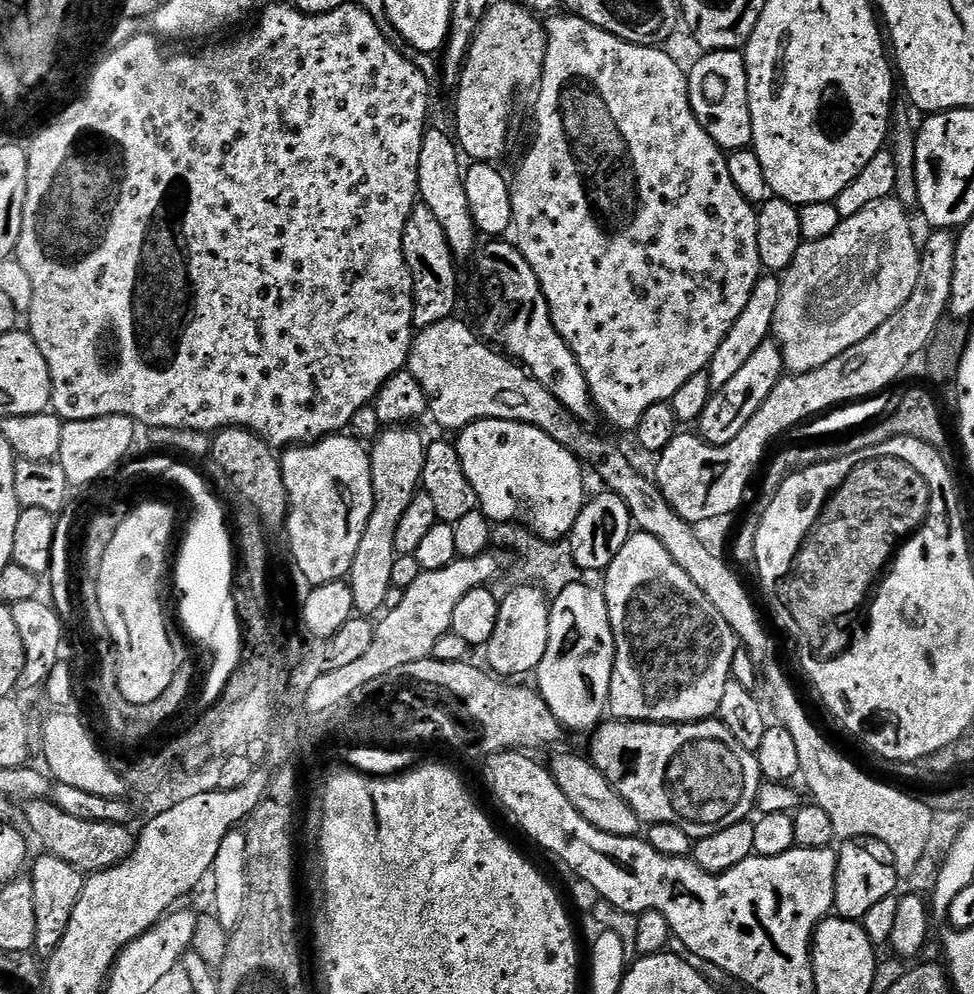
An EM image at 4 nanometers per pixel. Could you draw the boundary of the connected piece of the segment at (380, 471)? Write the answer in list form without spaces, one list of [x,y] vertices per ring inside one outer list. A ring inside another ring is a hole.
[[[389,427],[381,431],[370,448],[374,506],[346,577],[346,583],[354,594],[356,612],[365,618],[371,617],[371,612],[379,613],[385,607],[384,599],[394,592],[391,582],[391,570],[397,558],[394,534],[398,534],[398,522],[402,522],[402,514],[406,514],[406,506],[410,506],[424,478],[426,440],[412,428],[414,427]]]

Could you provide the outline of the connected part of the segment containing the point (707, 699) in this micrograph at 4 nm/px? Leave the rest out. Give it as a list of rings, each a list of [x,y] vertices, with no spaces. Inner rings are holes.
[[[625,550],[617,554],[614,562],[609,566],[607,572],[603,573],[602,591],[608,603],[608,613],[613,622],[619,622],[616,633],[616,657],[614,658],[614,670],[610,682],[610,694],[608,695],[608,712],[617,720],[637,720],[638,722],[650,722],[651,724],[695,724],[698,720],[713,719],[719,713],[722,694],[726,690],[726,682],[732,675],[732,663],[738,657],[738,641],[732,632],[731,626],[714,610],[710,598],[690,582],[690,578],[675,564],[673,560],[661,559],[661,564],[656,560],[640,560],[635,564],[632,561],[631,551]],[[664,607],[669,608],[668,616],[676,620],[676,624],[664,625]]]

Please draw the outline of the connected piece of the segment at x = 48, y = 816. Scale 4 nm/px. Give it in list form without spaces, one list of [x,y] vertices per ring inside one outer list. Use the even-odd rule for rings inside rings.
[[[51,799],[25,800],[24,820],[28,823],[27,831],[40,839],[40,844],[49,856],[62,858],[62,862],[70,862],[70,866],[80,869],[85,874],[101,872],[120,864],[134,850],[136,836],[131,827],[123,824],[107,824],[106,822],[82,822],[82,818],[74,818],[71,814],[62,814]]]

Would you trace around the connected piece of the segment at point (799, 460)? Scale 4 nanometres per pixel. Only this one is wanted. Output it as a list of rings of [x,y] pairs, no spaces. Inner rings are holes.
[[[912,388],[900,400],[900,405],[893,410],[889,416],[884,416],[881,420],[873,422],[869,428],[860,428],[857,432],[852,432],[849,436],[840,436],[837,440],[824,440],[821,444],[796,444],[793,448],[788,448],[785,452],[780,452],[772,460],[772,465],[768,468],[768,473],[764,476],[764,481],[760,484],[761,509],[770,506],[774,502],[774,494],[794,474],[806,470],[810,466],[818,466],[822,462],[834,462],[838,458],[846,458],[846,454],[858,454],[870,446],[878,446],[882,442],[890,442],[894,438],[918,438],[918,442],[926,442],[934,450],[942,454],[948,454],[952,444],[948,441],[948,432],[944,429],[944,420],[940,417],[940,408],[936,405],[936,400],[924,388]]]

